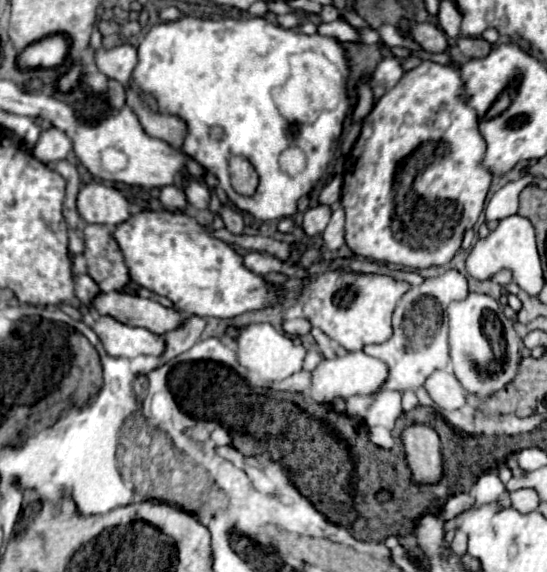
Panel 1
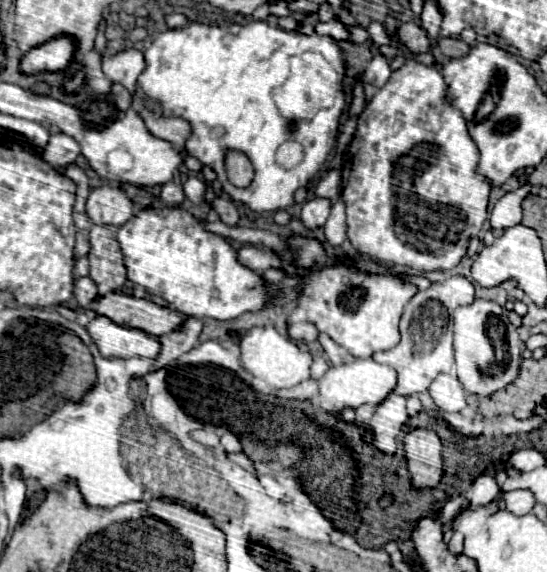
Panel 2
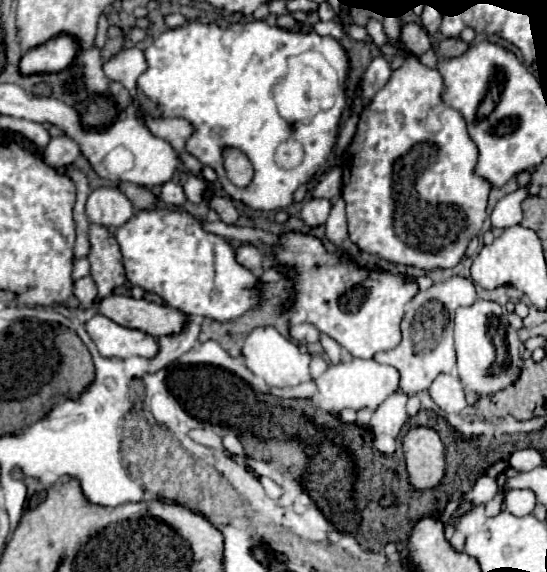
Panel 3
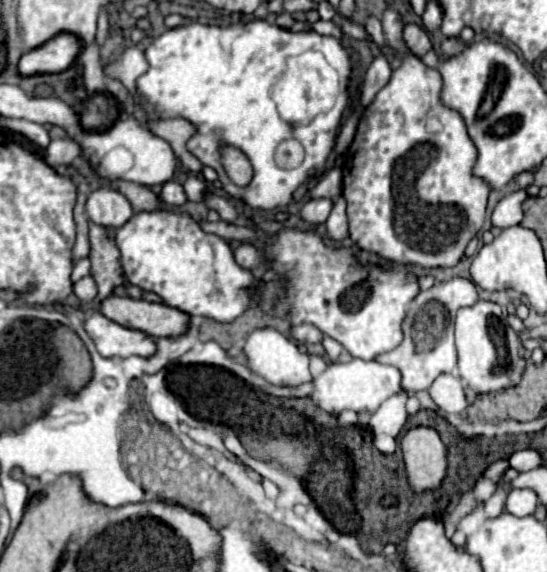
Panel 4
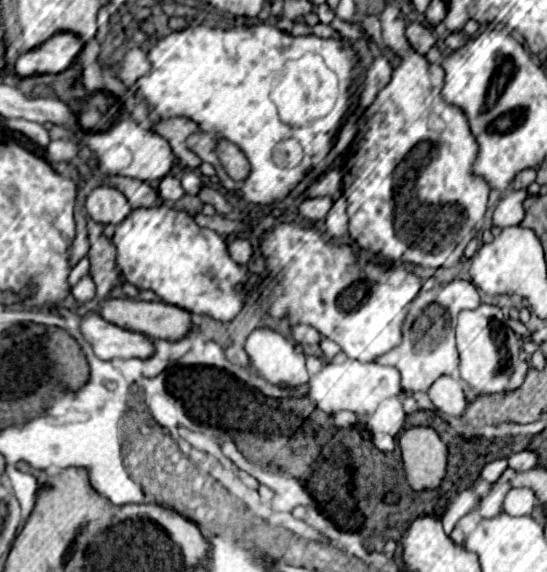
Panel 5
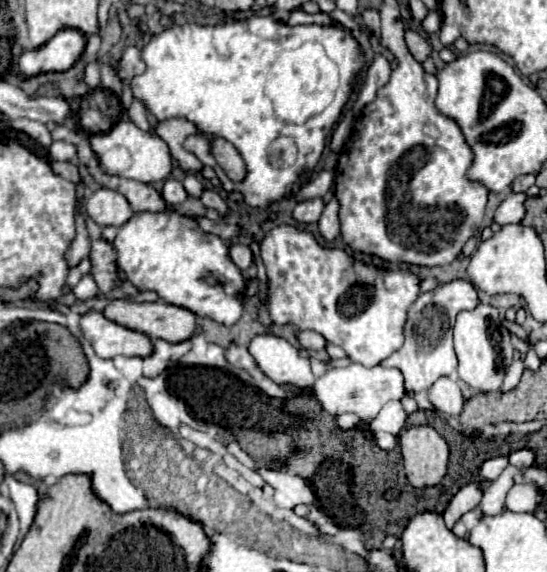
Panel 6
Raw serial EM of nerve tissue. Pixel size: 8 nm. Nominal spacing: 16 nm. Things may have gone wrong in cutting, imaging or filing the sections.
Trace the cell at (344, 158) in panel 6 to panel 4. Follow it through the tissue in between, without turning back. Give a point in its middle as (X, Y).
(409, 182)

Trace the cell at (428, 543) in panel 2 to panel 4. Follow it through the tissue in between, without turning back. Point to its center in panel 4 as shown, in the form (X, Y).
(448, 570)

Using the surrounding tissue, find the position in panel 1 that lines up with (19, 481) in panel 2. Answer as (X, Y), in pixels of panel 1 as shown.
(16, 491)

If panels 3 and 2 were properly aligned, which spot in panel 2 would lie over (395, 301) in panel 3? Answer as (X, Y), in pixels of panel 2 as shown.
(395, 301)

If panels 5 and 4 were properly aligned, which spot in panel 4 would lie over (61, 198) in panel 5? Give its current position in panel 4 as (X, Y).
(61, 200)

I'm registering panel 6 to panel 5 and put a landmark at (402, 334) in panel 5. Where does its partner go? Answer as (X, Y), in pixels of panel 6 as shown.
(402, 337)

